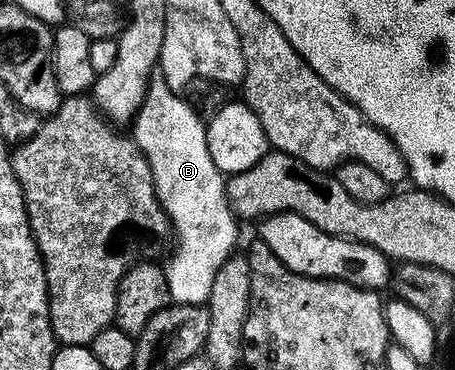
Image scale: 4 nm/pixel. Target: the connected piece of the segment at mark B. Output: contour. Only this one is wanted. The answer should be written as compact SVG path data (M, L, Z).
M153 74L148 83L148 92L140 106L134 120L134 138L140 146L140 151L150 165L150 173L154 177L154 189L162 209L168 214L172 222L176 252L172 260L164 267L164 276L168 282L168 293L174 303L202 303L207 304L210 285L214 281L214 273L222 266L222 261L236 250L237 216L232 213L232 206L228 203L226 177L214 165L210 157L210 149L206 149L206 123L201 119L195 107L187 98L166 85L164 76Z

